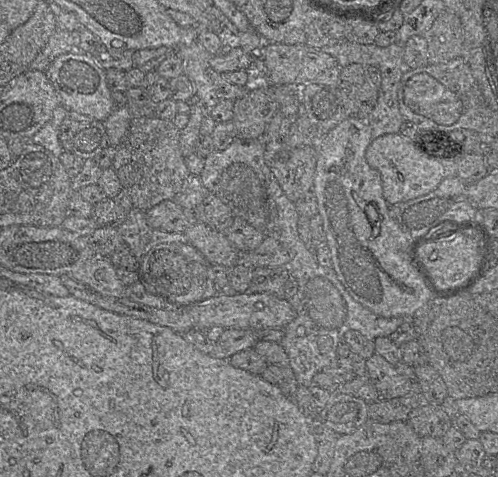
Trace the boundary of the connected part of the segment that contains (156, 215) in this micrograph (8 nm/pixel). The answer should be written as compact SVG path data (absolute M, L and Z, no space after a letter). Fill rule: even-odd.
M165 200L145 212L147 222L153 229L184 233L197 220L194 211L188 211L173 200Z

